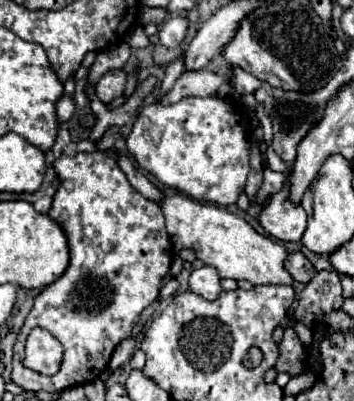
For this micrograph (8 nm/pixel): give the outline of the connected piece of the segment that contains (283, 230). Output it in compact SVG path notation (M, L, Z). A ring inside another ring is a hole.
M288 182L272 196L272 202L264 206L260 214L264 230L282 242L298 242L306 230L306 212L302 206L288 202Z

